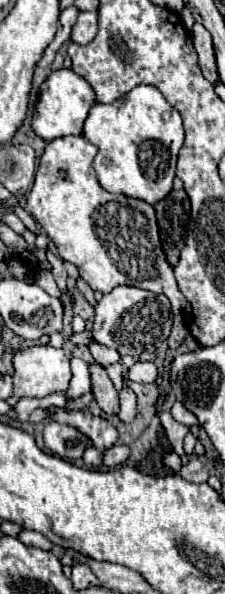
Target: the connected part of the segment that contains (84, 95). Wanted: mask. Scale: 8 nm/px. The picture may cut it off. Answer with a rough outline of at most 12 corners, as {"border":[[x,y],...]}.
{"border":[[72,70],[40,86],[34,132],[82,136],[92,86]]}

